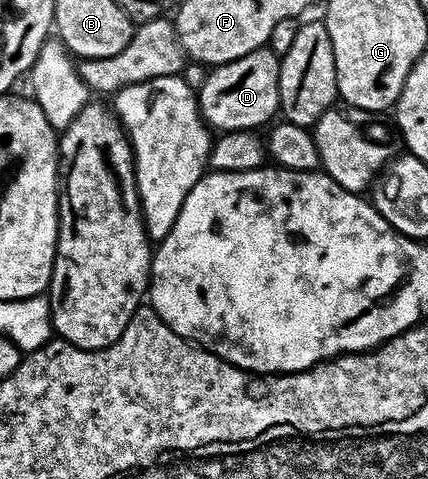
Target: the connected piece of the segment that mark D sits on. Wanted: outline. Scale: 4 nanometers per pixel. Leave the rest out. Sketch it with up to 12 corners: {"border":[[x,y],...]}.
{"border":[[268,46],[216,65],[199,90],[218,133],[278,115],[281,61]]}

